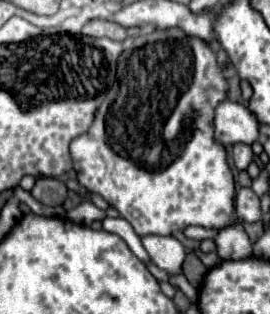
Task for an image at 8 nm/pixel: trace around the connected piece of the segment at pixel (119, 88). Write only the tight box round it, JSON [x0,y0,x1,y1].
[71,29,253,261]

